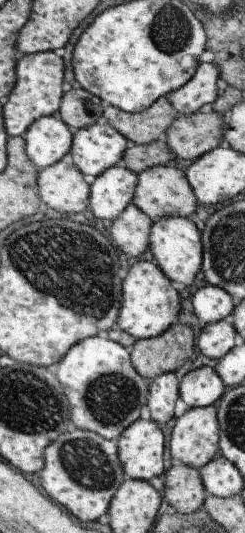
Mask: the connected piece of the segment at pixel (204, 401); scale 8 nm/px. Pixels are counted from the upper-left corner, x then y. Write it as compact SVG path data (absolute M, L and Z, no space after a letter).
M204 366L187 373L180 381L180 399L190 408L215 406L228 389L216 369Z

